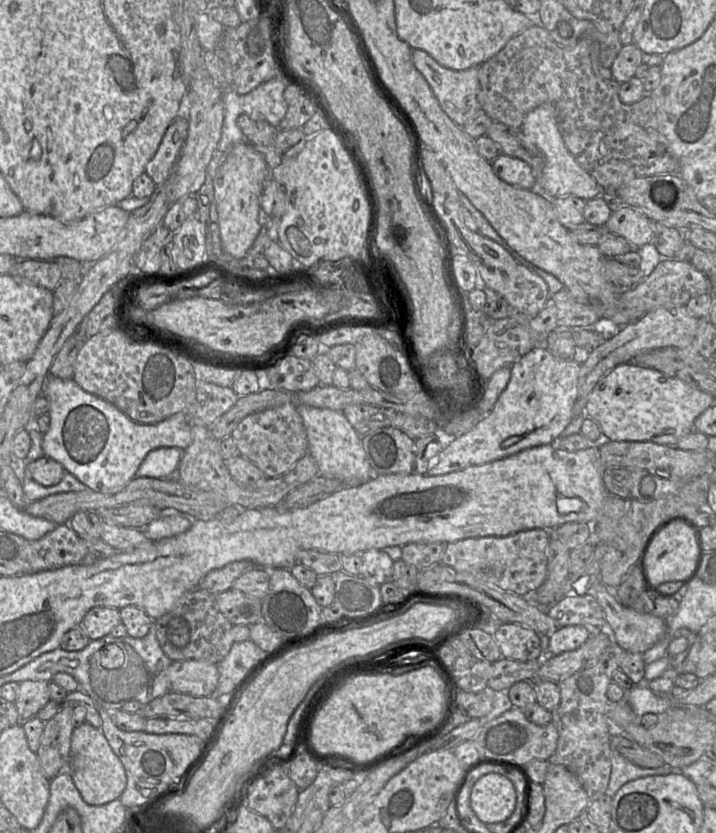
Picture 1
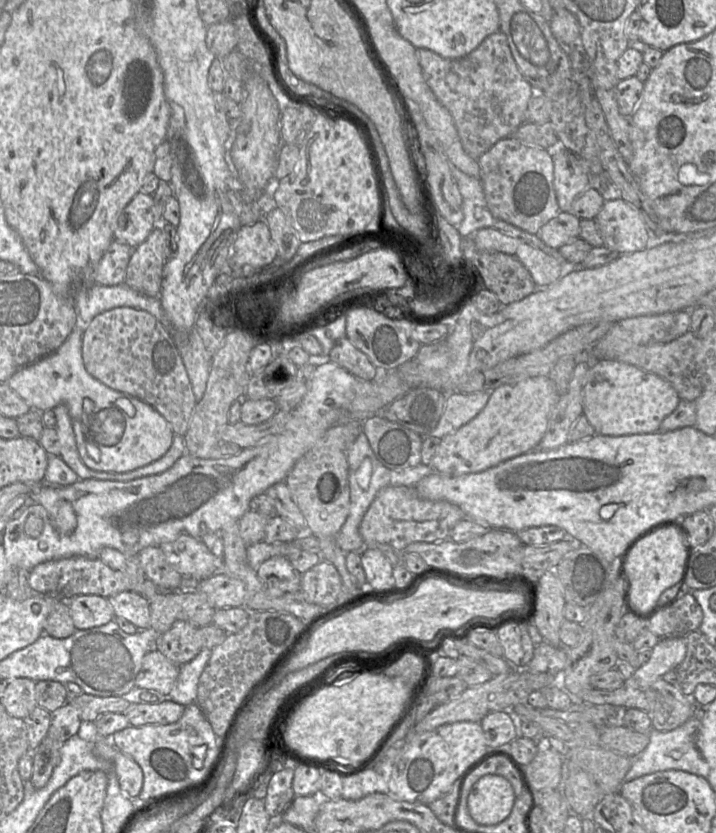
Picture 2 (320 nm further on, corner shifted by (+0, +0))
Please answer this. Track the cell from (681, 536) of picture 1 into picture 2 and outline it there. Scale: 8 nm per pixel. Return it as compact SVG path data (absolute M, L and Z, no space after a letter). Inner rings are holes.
M674 527L660 529L638 542L621 566L621 578L627 586L627 608L638 615L648 614L657 605L661 594L681 580L688 564L687 555L679 532Z

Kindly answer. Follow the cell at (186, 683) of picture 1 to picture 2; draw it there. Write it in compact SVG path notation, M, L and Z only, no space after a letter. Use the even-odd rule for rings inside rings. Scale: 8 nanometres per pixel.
M154 647L143 658L135 687L168 696L176 684L179 668Z

